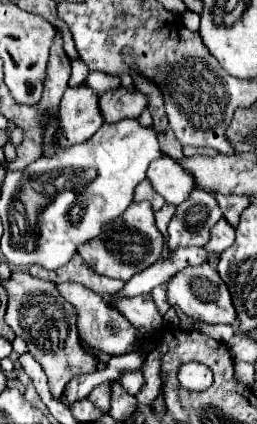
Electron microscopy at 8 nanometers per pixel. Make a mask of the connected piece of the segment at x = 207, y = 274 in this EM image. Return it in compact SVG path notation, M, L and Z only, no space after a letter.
M212 264L186 266L184 270L176 272L168 280L166 300L172 308L182 310L186 316L198 322L208 322L208 324L234 324L236 322L236 312L230 300L228 286L222 282L222 278L218 276L218 270Z

